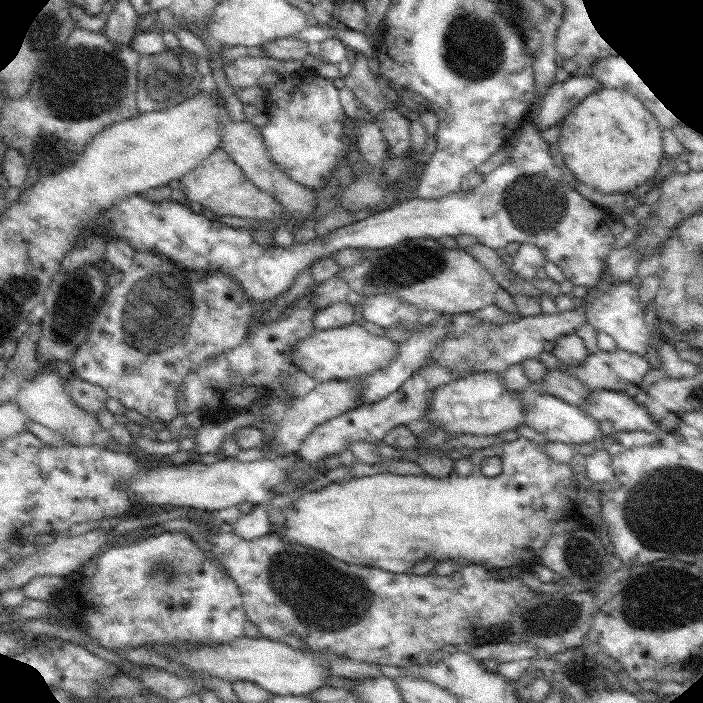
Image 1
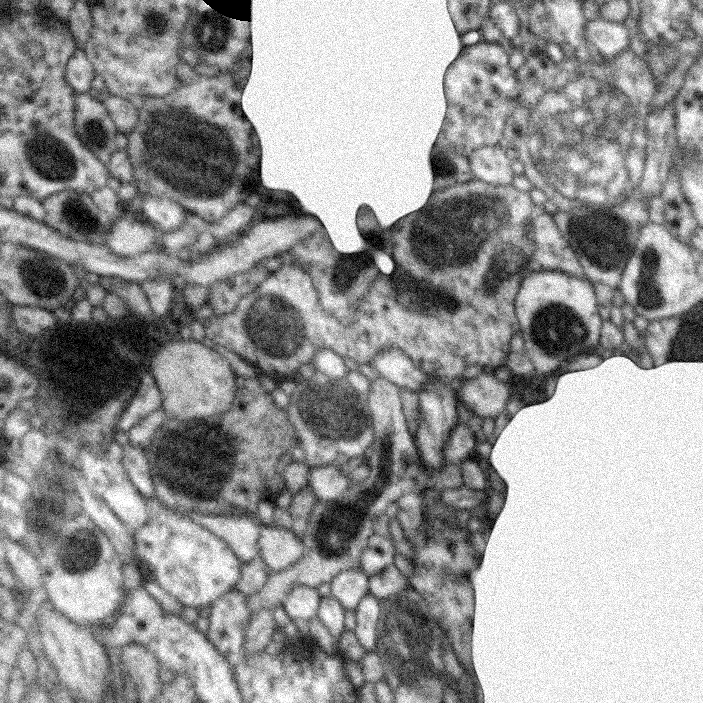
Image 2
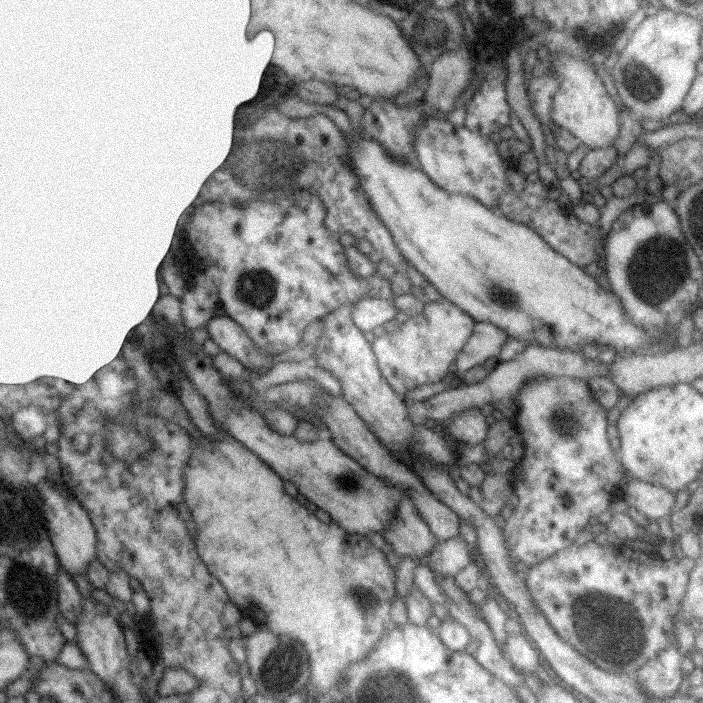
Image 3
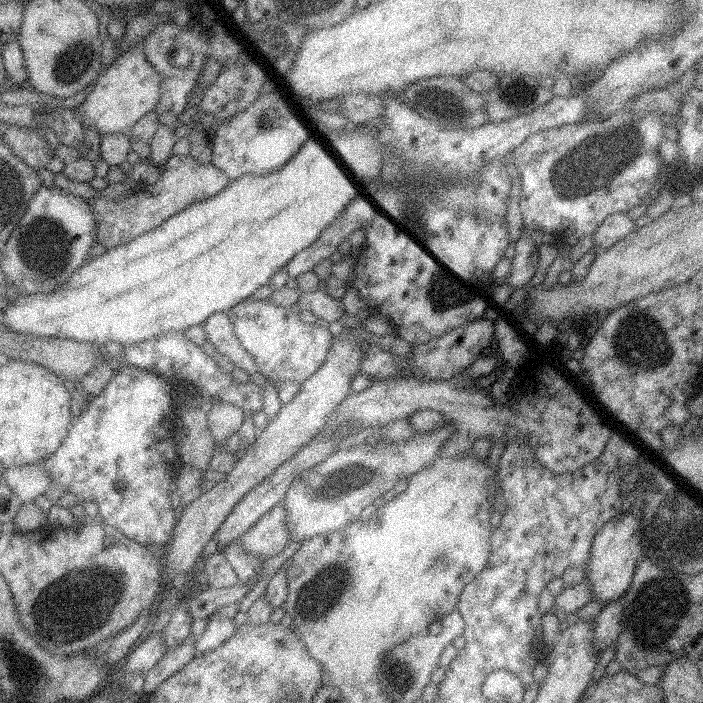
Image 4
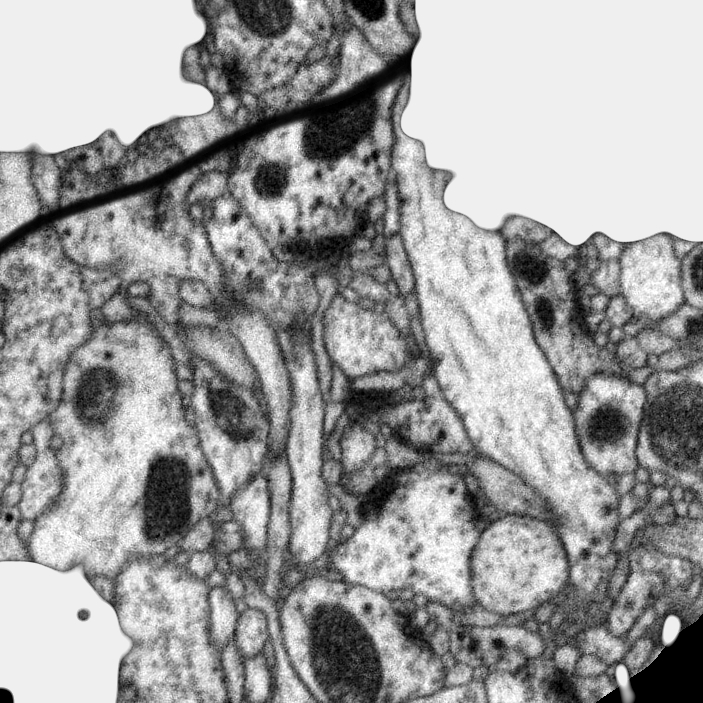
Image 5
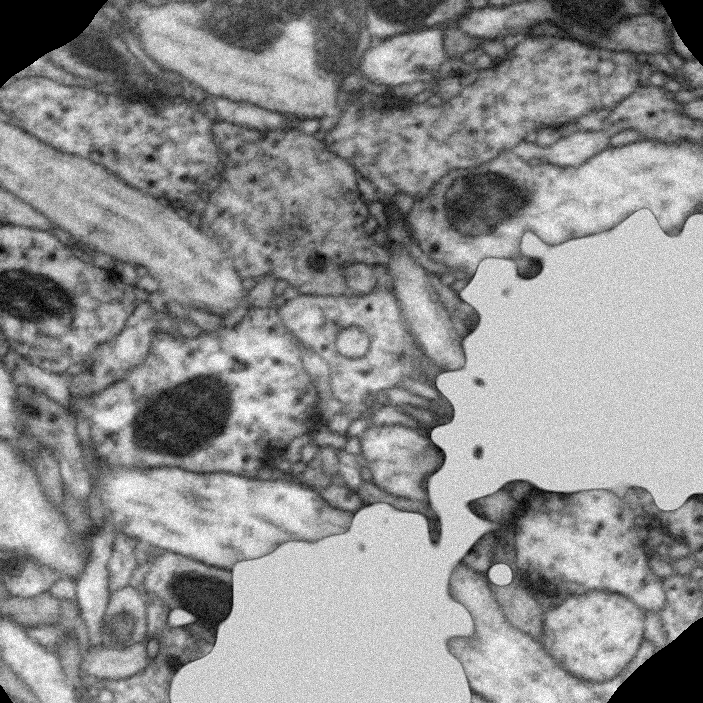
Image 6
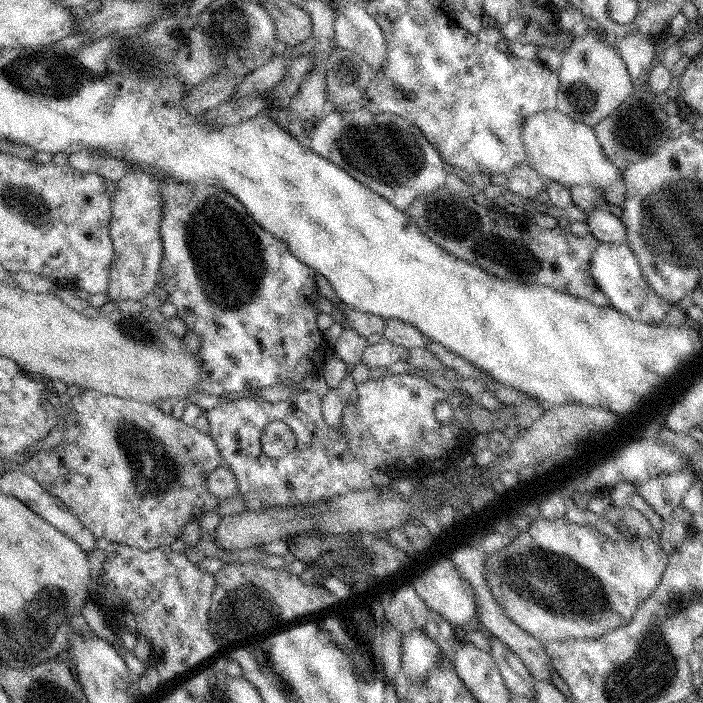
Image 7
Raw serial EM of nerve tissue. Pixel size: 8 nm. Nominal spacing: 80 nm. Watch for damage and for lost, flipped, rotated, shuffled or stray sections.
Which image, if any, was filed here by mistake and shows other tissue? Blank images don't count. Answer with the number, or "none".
2

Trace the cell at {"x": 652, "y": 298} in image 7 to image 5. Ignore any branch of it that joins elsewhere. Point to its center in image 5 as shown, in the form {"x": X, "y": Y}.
{"x": 608, "y": 417}

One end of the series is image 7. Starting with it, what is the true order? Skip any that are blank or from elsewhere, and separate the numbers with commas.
7, 6, 5, 4, 3, 1

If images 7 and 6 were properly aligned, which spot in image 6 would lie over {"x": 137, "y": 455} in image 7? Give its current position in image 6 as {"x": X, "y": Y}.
{"x": 275, "y": 223}

